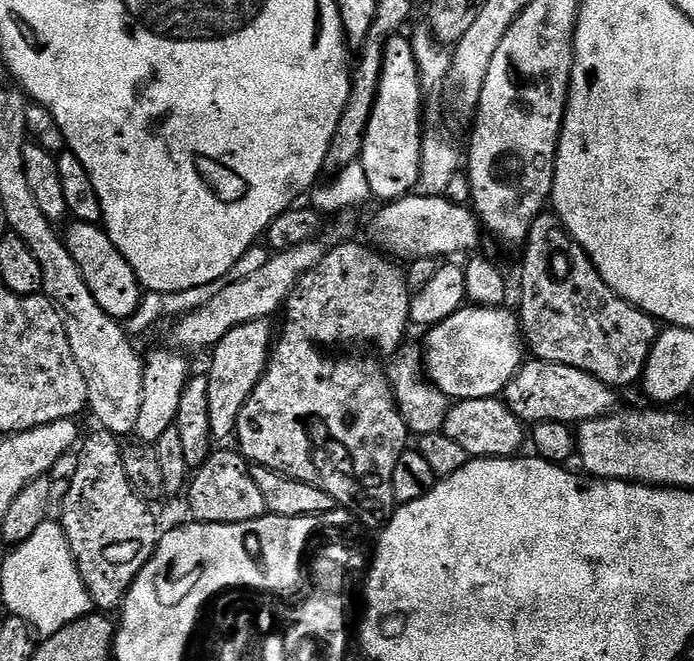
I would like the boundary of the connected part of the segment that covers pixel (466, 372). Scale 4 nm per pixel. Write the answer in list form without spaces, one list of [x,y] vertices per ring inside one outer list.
[[[465,306],[458,309],[453,316],[440,324],[427,329],[424,340],[424,364],[427,379],[435,385],[444,396],[457,400],[473,400],[474,398],[499,397],[504,388],[520,369],[522,357],[522,329],[515,311],[508,312],[507,307],[482,308]]]

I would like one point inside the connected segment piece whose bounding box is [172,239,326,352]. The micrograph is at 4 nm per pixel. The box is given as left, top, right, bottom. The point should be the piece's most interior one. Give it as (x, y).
(258, 296)

